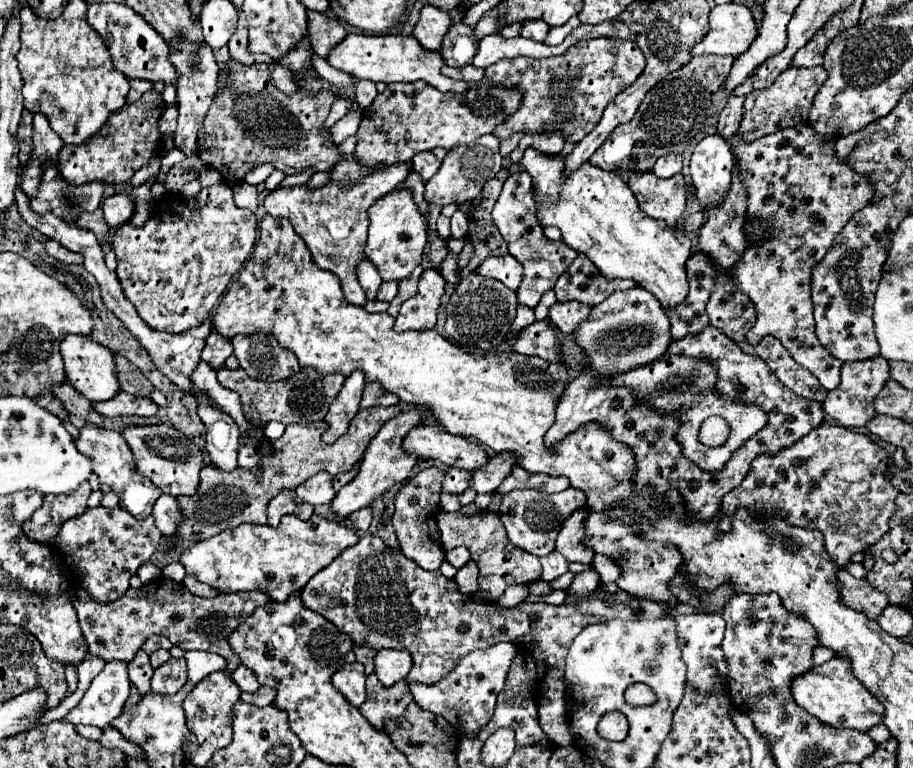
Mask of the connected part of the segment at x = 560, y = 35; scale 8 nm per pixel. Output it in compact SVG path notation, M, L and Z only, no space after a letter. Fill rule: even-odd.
M573 16L567 24L563 24L563 26L557 26L557 28L551 28L549 30L549 34L547 34L547 38L543 40L543 44L561 44L561 40L569 34L569 32L573 32L577 26L579 26L581 22L579 22L579 18L577 16Z

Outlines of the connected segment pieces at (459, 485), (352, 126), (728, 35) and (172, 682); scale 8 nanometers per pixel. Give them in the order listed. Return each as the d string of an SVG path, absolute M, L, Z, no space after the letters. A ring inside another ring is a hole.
M449 468L445 474L445 480L443 480L443 490L451 492L451 494L461 494L465 488L469 488L469 478L471 478L469 470Z
M345 114L337 124L333 124L333 128L329 130L331 132L331 142L335 146L339 146L345 138L353 136L359 128L359 122L361 122L361 114Z
M729 2L723 6L715 6L709 16L711 30L709 34L693 48L693 56L701 54L743 54L751 42L757 38L757 26L753 14L747 6Z
M169 658L163 666L153 672L151 692L155 694L175 694L187 682L187 662L185 658Z

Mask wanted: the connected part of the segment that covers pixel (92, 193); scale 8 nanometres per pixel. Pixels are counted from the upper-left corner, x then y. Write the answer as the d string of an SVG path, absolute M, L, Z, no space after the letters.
M49 162L45 166L41 190L33 196L33 210L37 210L37 214L49 210L59 218L65 218L65 222L75 222L77 214L99 208L103 186L103 182L89 182L79 188L65 186L65 180L57 174L57 168Z

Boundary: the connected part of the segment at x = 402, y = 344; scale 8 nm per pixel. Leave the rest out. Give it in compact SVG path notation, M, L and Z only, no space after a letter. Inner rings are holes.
M263 216L259 222L259 238L255 242L253 254L249 262L245 262L237 280L229 286L223 296L217 312L215 312L215 330L227 338L235 334L253 334L265 332L273 334L281 346L291 350L301 366L311 366L319 374L343 374L349 376L353 370L363 370L367 382L381 382L381 386L399 396L399 400L407 404L419 404L433 410L439 424L445 426L447 432L477 438L481 444L495 452L513 452L517 456L517 464L527 472L543 472L549 476L565 476L573 488L583 490L587 496L587 506L595 512L603 512L609 520L623 520L627 510L617 502L635 496L633 486L633 470L635 458L625 444L613 442L601 426L585 426L577 434L569 434L565 442L557 444L553 450L545 450L543 436L545 430L553 424L553 410L565 390L567 370L561 364L547 362L537 356L525 354L487 354L475 356L463 352L459 346L451 344L435 330L427 332L403 332L397 334L393 330L393 318L383 314L369 314L361 306L353 306L341 294L341 286L333 272L321 270L309 258L309 250L305 242L295 234L293 226L285 218Z

